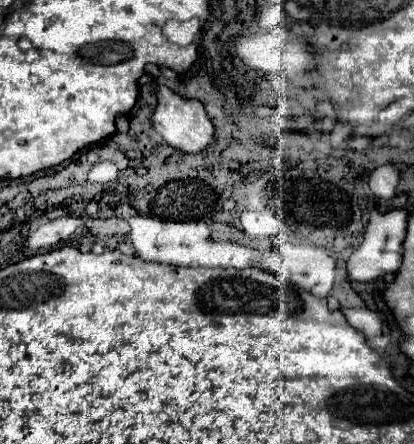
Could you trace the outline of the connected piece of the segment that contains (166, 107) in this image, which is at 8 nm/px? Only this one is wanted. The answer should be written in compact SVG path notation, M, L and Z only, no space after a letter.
M166 86L158 88L158 108L152 116L154 130L162 136L166 144L184 152L184 154L200 154L214 142L214 126L208 120L202 102L198 100L184 100L182 96L170 92Z

